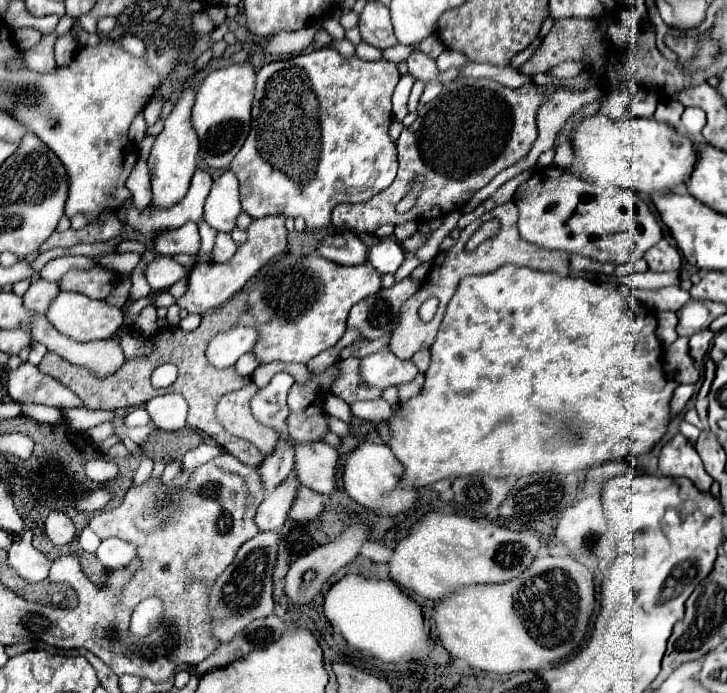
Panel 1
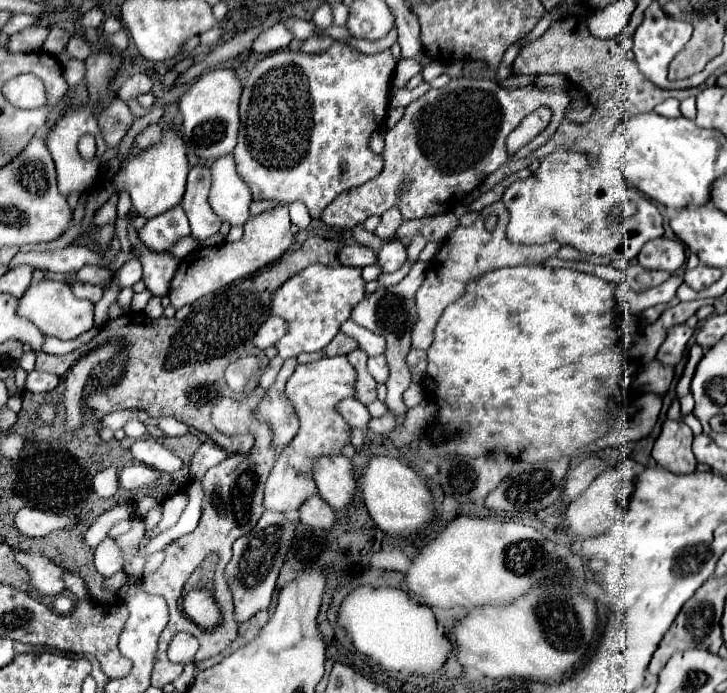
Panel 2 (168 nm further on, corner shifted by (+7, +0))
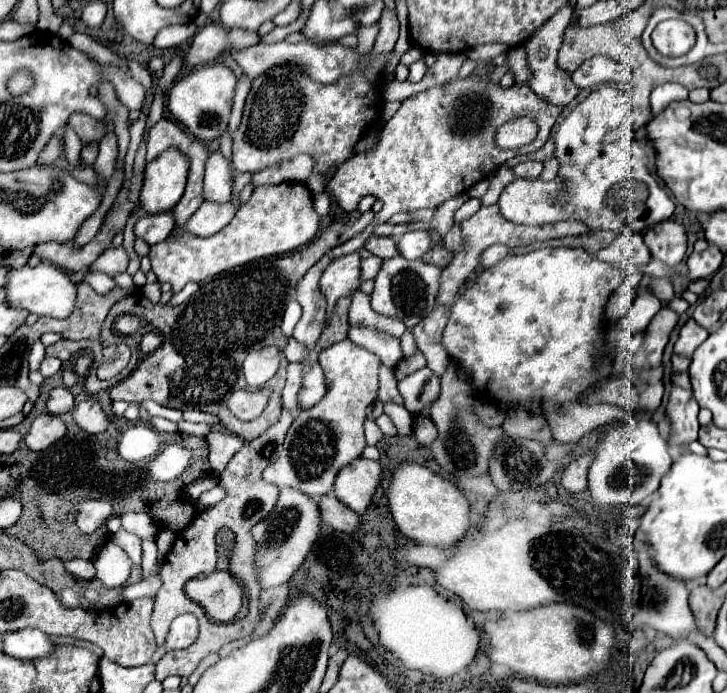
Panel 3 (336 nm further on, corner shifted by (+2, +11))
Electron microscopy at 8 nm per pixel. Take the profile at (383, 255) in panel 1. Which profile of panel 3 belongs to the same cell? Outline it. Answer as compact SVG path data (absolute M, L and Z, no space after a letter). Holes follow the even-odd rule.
M416 230L416 232L406 232L398 240L398 250L406 260L418 260L422 258L424 252L428 252L434 246L434 238L428 230Z

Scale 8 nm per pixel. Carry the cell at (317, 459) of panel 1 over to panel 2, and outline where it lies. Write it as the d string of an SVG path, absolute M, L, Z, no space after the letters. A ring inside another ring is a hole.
M323 455L315 459L313 477L317 493L333 507L343 509L351 503L355 491L355 477L351 461L343 455Z

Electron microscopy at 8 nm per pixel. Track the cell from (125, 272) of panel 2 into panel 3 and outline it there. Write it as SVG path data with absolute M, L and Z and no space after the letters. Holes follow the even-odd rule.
M108 248L106 252L102 252L94 264L90 266L90 270L94 272L104 272L108 276L116 276L120 272L126 272L128 266L128 254L124 248Z

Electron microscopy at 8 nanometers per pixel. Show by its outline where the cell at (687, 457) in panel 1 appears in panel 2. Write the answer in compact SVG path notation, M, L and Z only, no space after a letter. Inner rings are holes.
M665 419L659 439L653 445L653 459L671 473L695 473L697 459L691 449L693 433L683 421Z

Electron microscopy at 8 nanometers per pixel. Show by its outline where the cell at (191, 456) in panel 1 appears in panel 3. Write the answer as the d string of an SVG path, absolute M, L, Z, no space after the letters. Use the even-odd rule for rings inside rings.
M212 430L208 434L208 446L210 446L210 464L216 474L224 472L228 460L244 446L244 440L236 434L226 434L220 430Z

